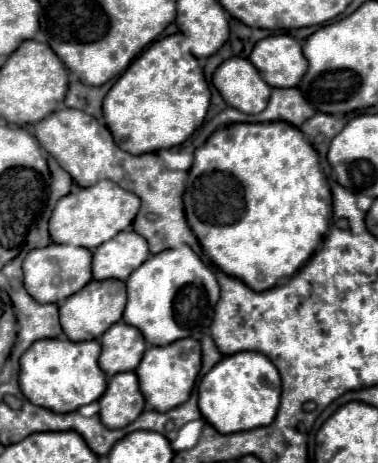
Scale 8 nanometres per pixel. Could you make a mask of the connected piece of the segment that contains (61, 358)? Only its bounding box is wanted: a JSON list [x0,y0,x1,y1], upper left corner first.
[19,338,107,414]

